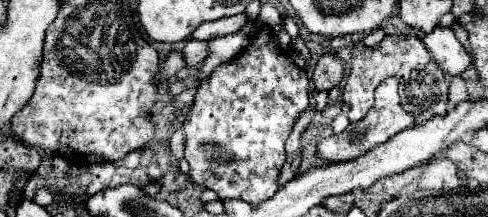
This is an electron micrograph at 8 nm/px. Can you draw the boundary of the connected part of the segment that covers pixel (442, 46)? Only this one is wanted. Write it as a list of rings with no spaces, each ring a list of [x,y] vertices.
[[[437,26],[433,32],[429,32],[423,38],[423,42],[433,54],[435,62],[451,76],[461,74],[471,64],[471,56],[463,48],[463,44],[457,40],[453,28]]]

